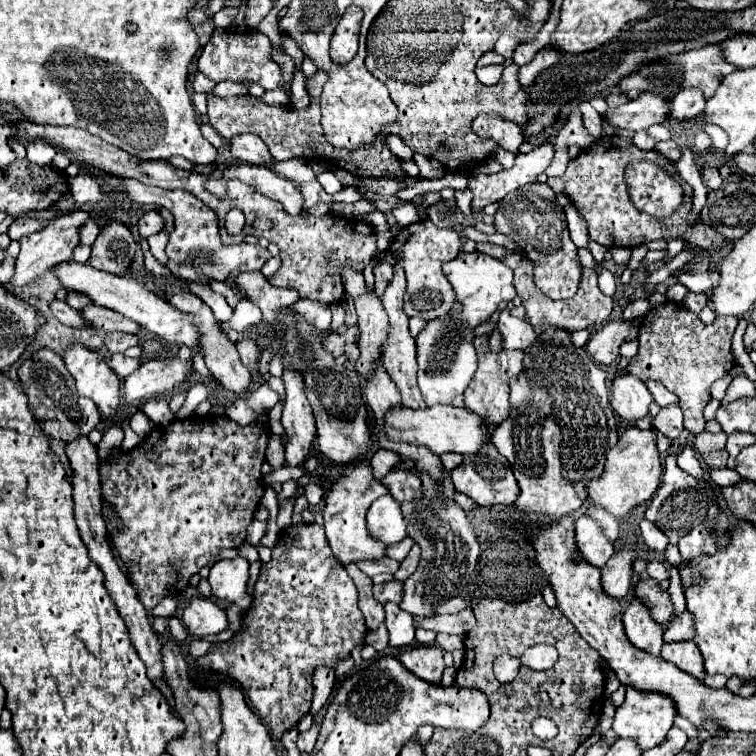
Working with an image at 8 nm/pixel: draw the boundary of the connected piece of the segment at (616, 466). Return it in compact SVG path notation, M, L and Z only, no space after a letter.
M629 426L615 448L607 452L605 460L605 470L599 478L591 480L587 484L587 494L589 494L589 504L599 504L607 512L611 512L615 518L623 518L627 512L631 512L637 504L643 504L653 496L661 482L661 460L659 460L659 450L655 442L655 430L639 430L635 426Z

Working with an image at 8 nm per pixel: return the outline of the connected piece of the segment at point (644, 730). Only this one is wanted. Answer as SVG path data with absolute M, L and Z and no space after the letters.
M627 686L627 698L615 712L613 730L619 734L619 738L633 738L637 740L641 750L649 750L649 748L659 746L665 740L667 732L673 726L675 716L677 716L677 708L669 696L661 696L659 692L645 692L645 690Z

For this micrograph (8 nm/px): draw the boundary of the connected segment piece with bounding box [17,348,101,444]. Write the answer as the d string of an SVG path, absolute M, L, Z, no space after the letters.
M43 348L35 352L31 358L27 358L19 368L19 382L23 392L29 396L29 404L33 408L33 414L43 424L43 430L57 440L63 440L65 444L89 436L91 430L97 428L101 416L95 404L87 398L81 398L75 388L75 378L67 372L65 362L59 354L55 354L49 348Z

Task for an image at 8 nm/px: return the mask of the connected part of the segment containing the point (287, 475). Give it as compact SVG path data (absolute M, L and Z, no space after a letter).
M301 466L298 467L283 467L279 470L274 470L271 473L264 476L263 481L265 485L272 486L275 483L284 484L289 480L297 481L301 476L304 475L304 470Z

